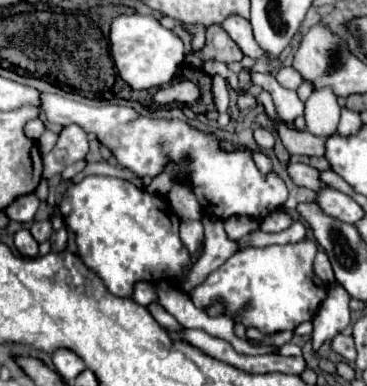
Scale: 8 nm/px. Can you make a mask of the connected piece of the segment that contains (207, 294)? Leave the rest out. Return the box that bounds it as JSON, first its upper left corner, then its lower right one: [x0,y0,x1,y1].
[189,239,327,333]

